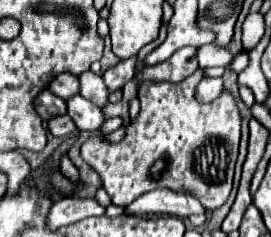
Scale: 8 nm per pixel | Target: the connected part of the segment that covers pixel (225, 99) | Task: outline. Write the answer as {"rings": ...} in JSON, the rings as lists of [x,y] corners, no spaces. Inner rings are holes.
{"rings":[[[197,69],[183,83],[143,81],[137,95],[141,113],[129,125],[125,139],[111,145],[99,135],[83,143],[81,157],[99,173],[103,189],[109,193],[113,205],[125,207],[139,195],[157,187],[191,193],[207,211],[213,211],[227,201],[239,153],[239,147],[235,151],[235,143],[241,139],[241,113],[235,97],[225,89],[211,103],[199,103],[195,89],[203,77],[203,69]],[[211,137],[221,137],[223,141],[233,143],[233,151],[211,151],[203,147]]]}

